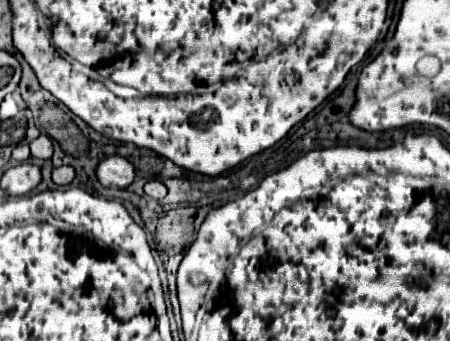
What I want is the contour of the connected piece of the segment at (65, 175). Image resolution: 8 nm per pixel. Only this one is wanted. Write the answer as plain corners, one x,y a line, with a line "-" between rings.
59,166
53,170
53,182
57,186
69,186
75,180
75,170
71,166

